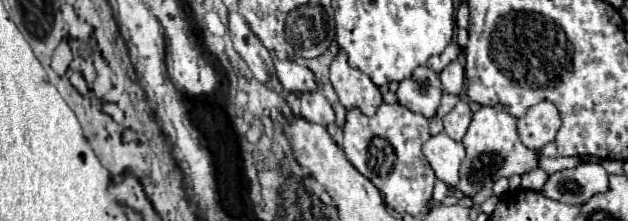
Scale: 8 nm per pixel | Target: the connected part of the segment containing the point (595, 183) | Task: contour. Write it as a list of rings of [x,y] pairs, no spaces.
[[[582,162],[576,168],[550,174],[540,194],[564,204],[584,204],[590,196],[606,190],[606,170],[598,162]]]

